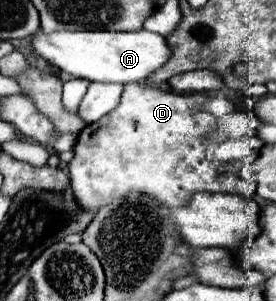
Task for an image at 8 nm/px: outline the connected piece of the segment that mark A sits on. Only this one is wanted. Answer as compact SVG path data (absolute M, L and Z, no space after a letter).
M145 28L137 32L57 30L51 34L43 34L41 30L37 30L31 38L31 48L45 62L49 62L61 72L71 74L73 78L83 78L89 82L119 82L119 84L143 82L151 72L163 66L171 56L167 40L161 34L149 32Z

